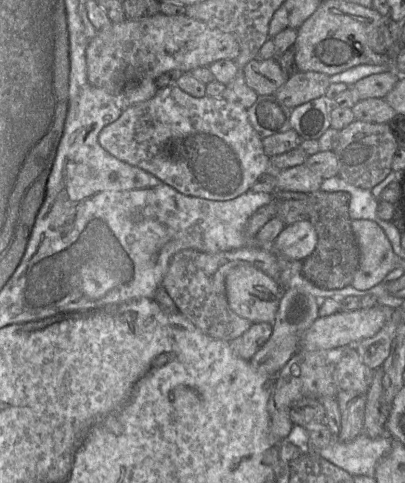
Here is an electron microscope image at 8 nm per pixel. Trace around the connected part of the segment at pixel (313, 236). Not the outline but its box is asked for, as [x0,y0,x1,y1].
[272,220,317,261]

